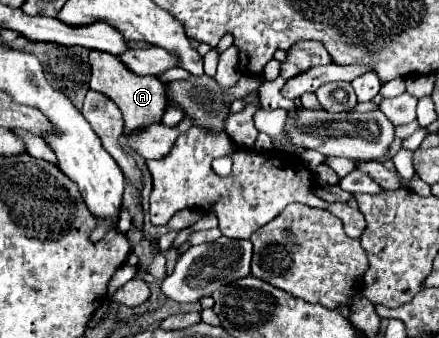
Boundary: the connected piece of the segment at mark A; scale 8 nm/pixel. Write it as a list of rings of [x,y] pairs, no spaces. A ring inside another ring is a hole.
[[[94,49],[90,51],[90,67],[92,67],[90,89],[104,93],[106,97],[114,99],[114,103],[120,107],[124,115],[124,125],[126,125],[124,135],[160,121],[164,103],[166,103],[166,91],[164,91],[164,83],[158,77],[134,75],[118,57],[108,55],[104,51],[94,51]]]

